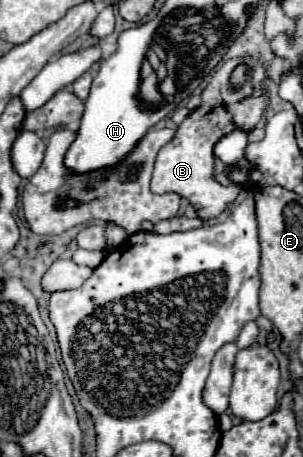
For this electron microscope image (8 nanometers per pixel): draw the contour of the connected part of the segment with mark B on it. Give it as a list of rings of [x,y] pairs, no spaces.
[[[234,58],[224,62],[216,74],[212,76],[212,80],[208,82],[208,86],[202,92],[202,106],[194,110],[194,114],[190,114],[178,128],[174,138],[160,148],[158,158],[156,158],[156,168],[154,168],[154,176],[152,176],[152,184],[150,190],[154,194],[165,194],[176,192],[180,196],[184,196],[198,212],[198,218],[202,222],[208,222],[212,218],[218,218],[228,206],[232,206],[240,194],[240,188],[236,184],[230,186],[220,186],[214,178],[212,178],[212,164],[214,164],[214,144],[228,134],[234,128],[240,128],[244,132],[252,130],[266,106],[268,106],[268,98],[260,96],[260,98],[250,98],[252,94],[252,86],[250,82],[244,84],[240,90],[232,90],[228,86],[228,78],[230,72],[236,64],[246,62],[252,64],[252,58]]]

